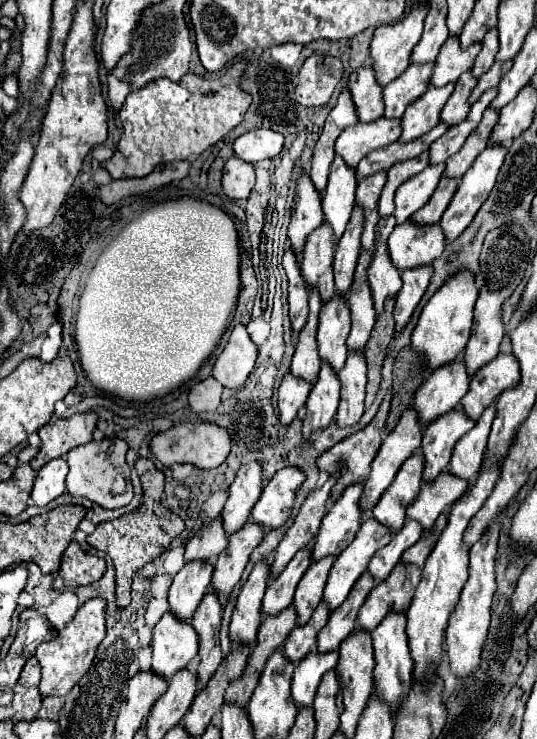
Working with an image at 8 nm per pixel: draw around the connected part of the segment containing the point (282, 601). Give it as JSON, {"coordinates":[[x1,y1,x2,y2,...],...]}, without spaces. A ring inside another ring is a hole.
{"coordinates":[[308,545,308,549,298,551,298,555,294,555,294,559,286,565,286,569,274,581,268,583,268,589,262,601,264,615,278,615,280,611,292,605,296,585,300,583,310,563,312,561,310,561,310,545]]}

